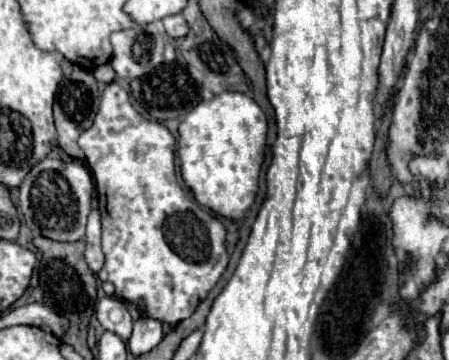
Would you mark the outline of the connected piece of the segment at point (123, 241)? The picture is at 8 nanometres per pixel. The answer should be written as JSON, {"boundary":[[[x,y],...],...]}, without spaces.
{"boundary":[[[110,84],[102,94],[100,110],[90,130],[78,140],[86,162],[96,180],[102,224],[102,250],[106,262],[98,278],[116,286],[118,298],[140,304],[140,312],[162,322],[178,324],[194,314],[198,304],[208,296],[218,278],[228,266],[228,252],[224,246],[226,228],[222,222],[186,196],[174,172],[174,138],[160,122],[142,118],[130,104],[130,96],[120,84]]]}

